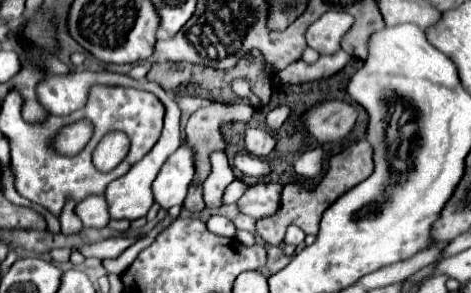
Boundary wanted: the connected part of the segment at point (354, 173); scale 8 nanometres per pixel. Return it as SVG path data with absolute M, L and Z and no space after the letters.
M357 141L351 147L343 149L341 153L333 155L329 159L329 169L325 173L325 177L321 179L321 183L315 189L303 189L303 187L283 187L281 191L281 209L273 215L273 217L263 217L261 221L257 221L257 233L263 237L263 241L267 245L281 245L283 243L283 235L285 229L289 225L297 225L299 229L303 229L307 235L315 235L319 229L319 219L321 213L337 199L341 197L345 191L349 191L351 187L355 187L357 183L361 183L363 179L367 179L373 173L373 149L367 141Z

